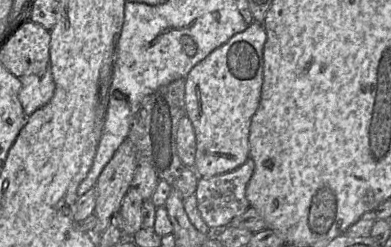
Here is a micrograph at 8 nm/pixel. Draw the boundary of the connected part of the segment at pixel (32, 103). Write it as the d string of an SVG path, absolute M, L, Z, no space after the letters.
M50 68L21 76L19 101L27 117L46 105L53 97L55 82Z

